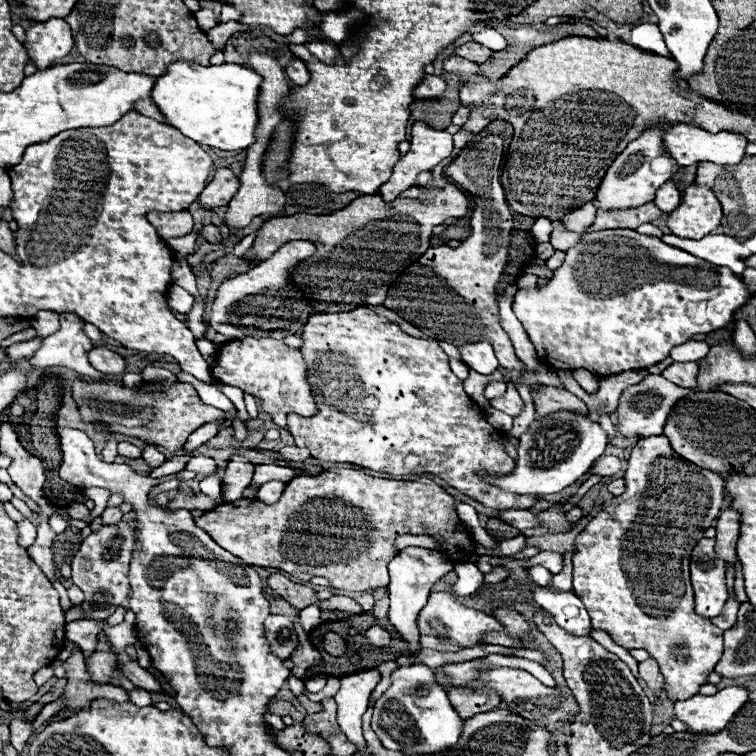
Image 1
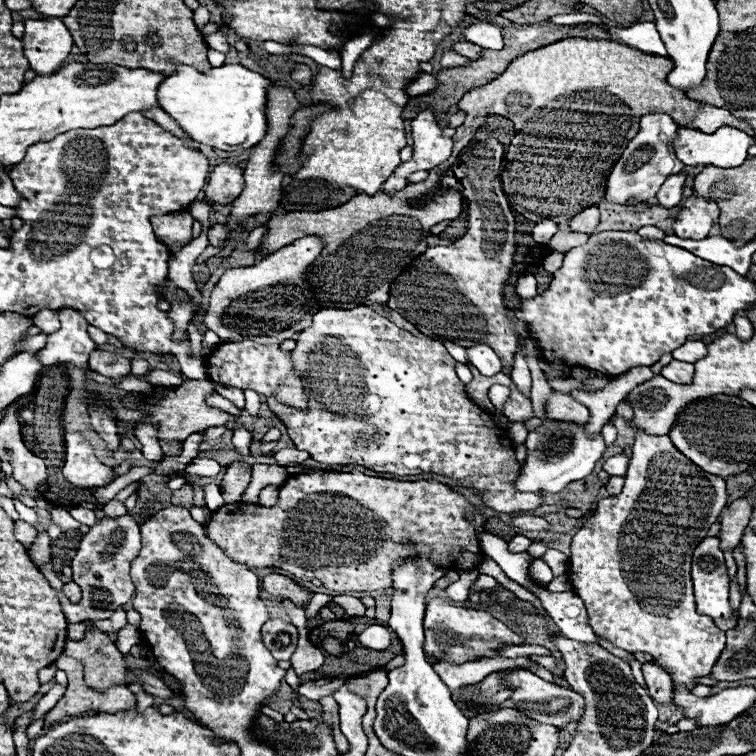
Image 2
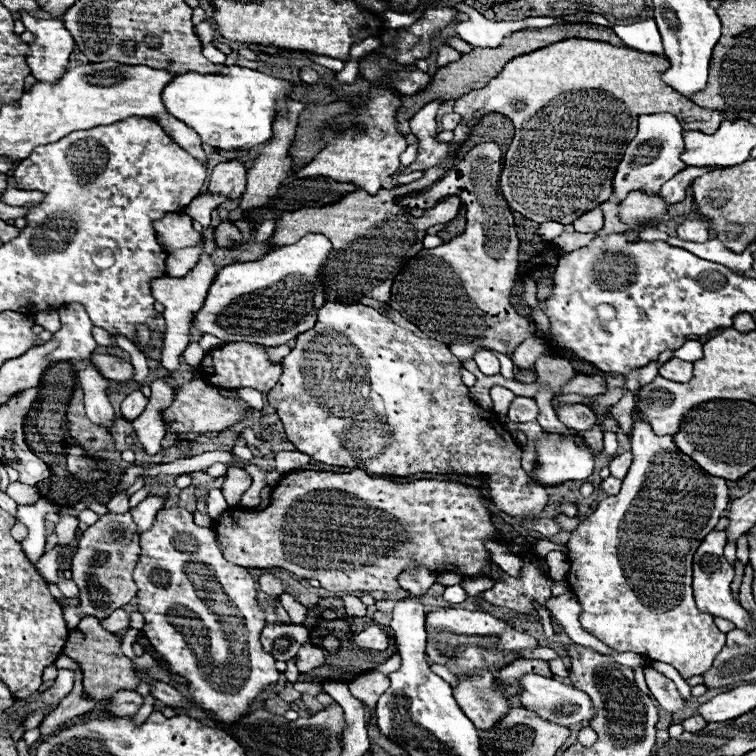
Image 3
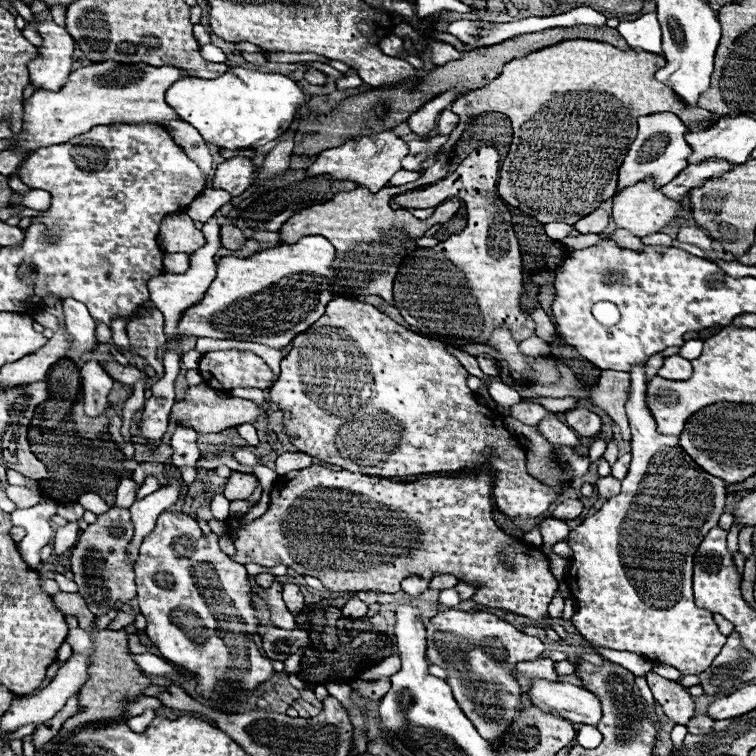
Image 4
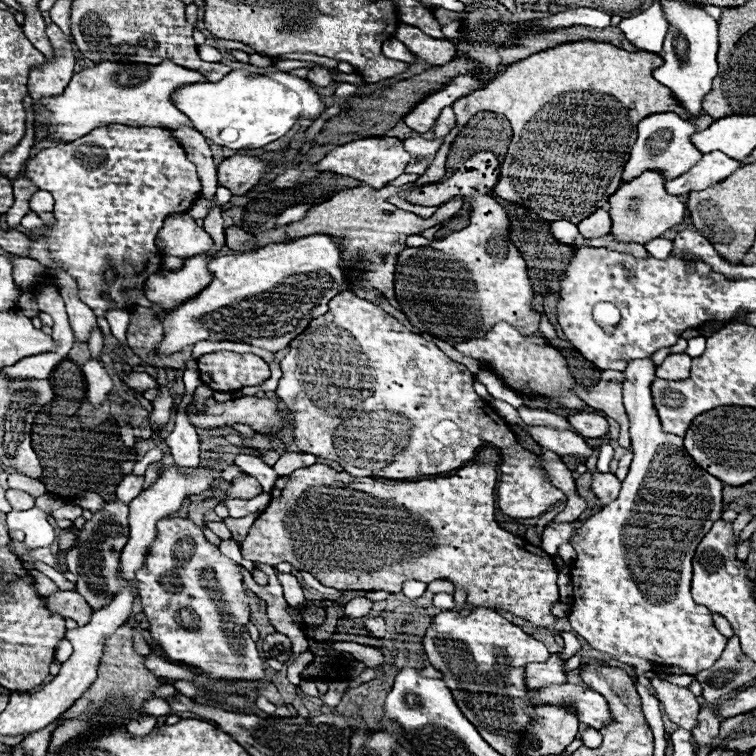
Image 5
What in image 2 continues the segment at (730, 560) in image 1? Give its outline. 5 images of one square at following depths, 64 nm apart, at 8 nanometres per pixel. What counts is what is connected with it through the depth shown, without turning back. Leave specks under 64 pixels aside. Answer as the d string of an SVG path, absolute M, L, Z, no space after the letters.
M746 498L734 500L728 508L724 508L720 516L720 534L718 534L722 552L734 550L740 544L744 528L752 516L752 510L754 510L754 504L752 500L746 500Z

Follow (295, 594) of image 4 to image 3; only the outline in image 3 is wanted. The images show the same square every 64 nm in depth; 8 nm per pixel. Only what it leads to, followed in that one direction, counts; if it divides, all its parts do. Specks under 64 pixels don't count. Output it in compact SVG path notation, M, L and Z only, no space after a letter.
M282 594L282 596L280 596L280 602L282 602L284 610L288 612L290 622L294 622L294 624L298 625L305 624L308 608L302 606L302 604L296 600L296 596L292 596L292 594Z

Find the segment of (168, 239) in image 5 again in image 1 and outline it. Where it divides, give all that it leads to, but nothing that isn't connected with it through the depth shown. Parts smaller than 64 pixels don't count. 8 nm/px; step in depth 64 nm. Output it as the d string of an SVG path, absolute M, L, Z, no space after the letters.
M188 210L184 212L148 212L146 218L164 240L190 234L192 224L194 224L192 214Z

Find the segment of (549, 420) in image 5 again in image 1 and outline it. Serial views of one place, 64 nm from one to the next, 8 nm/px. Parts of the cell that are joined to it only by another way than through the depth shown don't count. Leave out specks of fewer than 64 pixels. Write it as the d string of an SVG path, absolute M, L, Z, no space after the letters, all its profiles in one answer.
M508 384L506 394L504 394L504 396L494 398L494 400L490 402L490 406L498 408L498 410L502 410L502 412L506 412L506 414L510 414L510 416L516 416L516 414L522 410L522 400L520 400L520 396L518 396L516 388L514 388L512 384Z

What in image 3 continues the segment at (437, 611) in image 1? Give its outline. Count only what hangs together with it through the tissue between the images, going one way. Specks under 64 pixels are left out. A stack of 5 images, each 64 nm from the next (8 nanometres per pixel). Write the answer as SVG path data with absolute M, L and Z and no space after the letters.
M438 608L426 614L426 632L428 644L426 654L432 662L448 666L454 674L458 674L458 686L454 688L454 698L464 710L464 714L474 722L478 730L492 728L504 712L508 712L508 700L502 696L502 690L492 686L494 674L506 664L514 662L514 650L536 648L538 642L514 628L510 628L504 620L494 618L488 612L480 610L464 610L464 608Z

